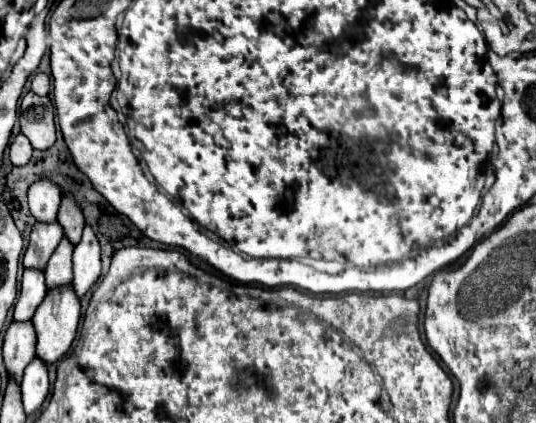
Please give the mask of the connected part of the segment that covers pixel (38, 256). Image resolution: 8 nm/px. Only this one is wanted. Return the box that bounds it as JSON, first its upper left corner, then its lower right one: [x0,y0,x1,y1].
[24,220,64,270]

